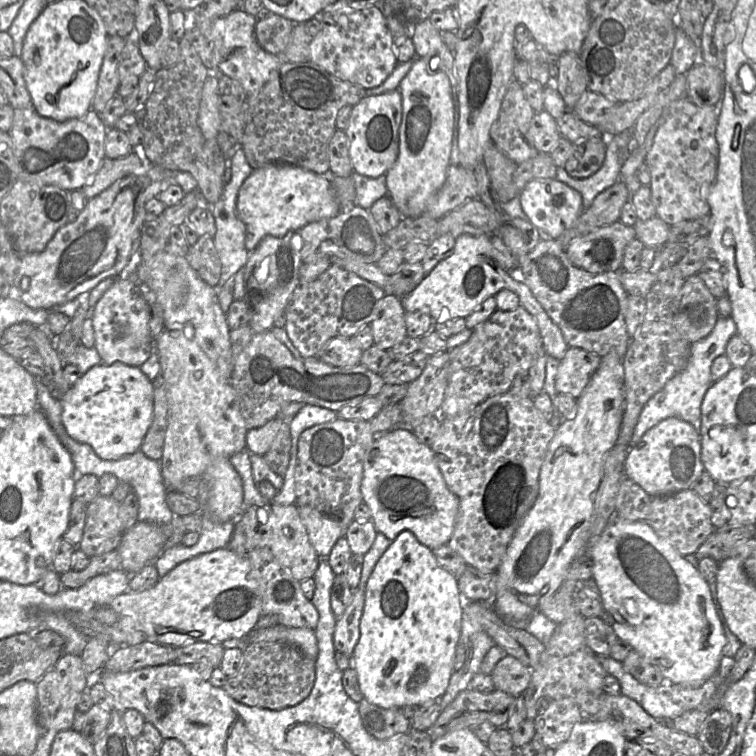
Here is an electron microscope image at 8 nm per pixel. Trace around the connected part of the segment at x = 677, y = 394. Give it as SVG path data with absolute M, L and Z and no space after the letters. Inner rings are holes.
M731 316L719 317L711 333L692 344L686 367L674 375L644 405L631 438L631 446L637 444L650 428L669 417L677 417L690 423L700 434L702 401L709 387L714 383L711 378L712 363L717 357L725 354L730 338L736 333L737 327Z

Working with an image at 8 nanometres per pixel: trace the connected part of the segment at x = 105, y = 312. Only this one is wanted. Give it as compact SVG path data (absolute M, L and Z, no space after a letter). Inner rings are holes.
M126 271L116 278L95 307L90 310L95 343L102 363L121 362L140 367L155 352L155 340L150 335L151 309L137 283L127 278Z

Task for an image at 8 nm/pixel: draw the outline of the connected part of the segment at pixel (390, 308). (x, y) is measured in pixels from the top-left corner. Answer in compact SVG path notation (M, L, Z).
M385 295L377 303L375 319L369 325L375 346L388 351L406 338L405 313L401 299L394 295Z

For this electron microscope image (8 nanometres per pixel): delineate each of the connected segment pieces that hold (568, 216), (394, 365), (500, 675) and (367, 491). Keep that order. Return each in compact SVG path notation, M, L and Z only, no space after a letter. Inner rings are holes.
M538 178L529 181L519 194L523 212L531 224L552 240L558 239L570 229L583 213L581 194L566 184L552 178Z
M417 351L402 360L392 361L381 377L385 384L409 384L421 375L429 357Z
M510 655L503 657L491 673L495 689L514 697L523 695L531 676L532 670Z
M398 428L376 436L374 443L365 455L361 492L364 503L369 506L372 512L372 522L374 523L377 531L384 534L391 541L394 541L401 532L409 530L416 536L421 544L429 547L430 549L434 549L441 545L447 544L453 534L459 509L459 500L457 496L448 488L437 465L435 455L431 447L420 442L411 429Z

